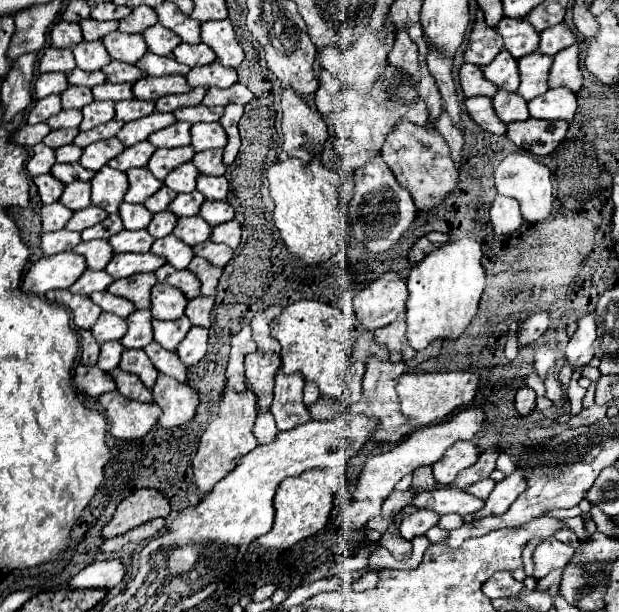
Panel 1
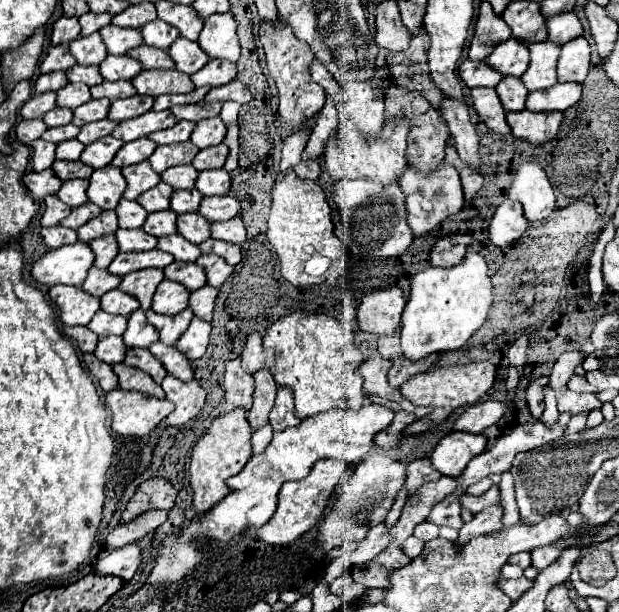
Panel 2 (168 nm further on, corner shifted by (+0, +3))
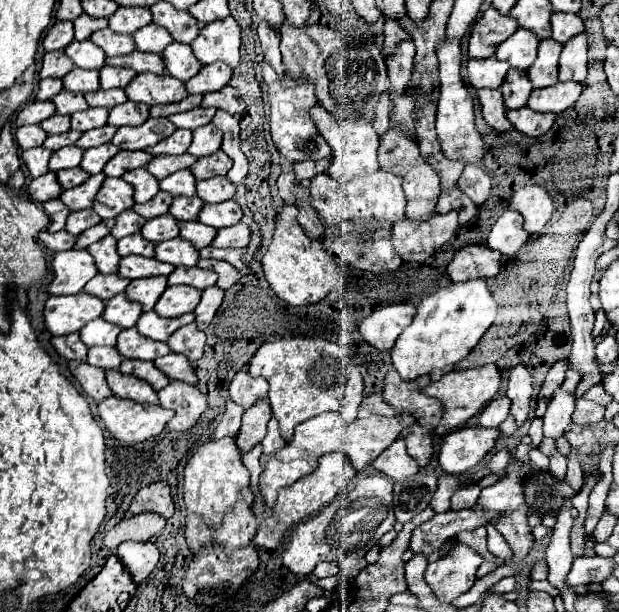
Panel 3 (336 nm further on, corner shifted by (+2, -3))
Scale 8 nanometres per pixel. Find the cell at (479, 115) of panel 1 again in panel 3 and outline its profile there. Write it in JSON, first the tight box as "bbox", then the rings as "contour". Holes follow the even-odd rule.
{"bbox":[478,89,512,131],"contour":[[[480,89],[478,99],[482,105],[482,115],[490,127],[494,127],[498,131],[512,129],[510,121],[506,119],[506,107],[504,107],[500,89]]]}

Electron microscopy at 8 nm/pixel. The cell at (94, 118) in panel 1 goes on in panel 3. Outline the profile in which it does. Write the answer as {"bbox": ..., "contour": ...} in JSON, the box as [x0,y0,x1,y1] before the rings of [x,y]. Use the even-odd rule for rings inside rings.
{"bbox":[72,107,108,133],"contour":[[[104,107],[86,109],[86,111],[80,111],[80,113],[72,115],[72,129],[84,133],[84,131],[106,125],[106,119],[108,119],[108,109],[104,109]]]}

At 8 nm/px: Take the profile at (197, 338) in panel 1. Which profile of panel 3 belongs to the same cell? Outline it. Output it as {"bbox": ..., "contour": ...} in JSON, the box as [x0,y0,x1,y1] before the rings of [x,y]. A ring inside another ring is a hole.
{"bbox":[168,323,206,363],"contour":[[[196,323],[184,325],[178,331],[174,331],[168,339],[168,345],[174,353],[182,353],[188,357],[190,363],[198,361],[202,357],[204,351],[204,343],[206,343],[206,335],[196,327]]]}

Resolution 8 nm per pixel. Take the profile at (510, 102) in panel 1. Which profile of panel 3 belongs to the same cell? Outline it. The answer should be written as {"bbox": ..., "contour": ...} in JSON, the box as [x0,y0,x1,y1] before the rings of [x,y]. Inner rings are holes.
{"bbox":[502,67,532,109],"contour":[[[512,67],[502,83],[502,93],[504,93],[504,103],[508,109],[520,109],[526,105],[528,95],[532,93],[532,83],[528,79],[526,69],[516,69]]]}

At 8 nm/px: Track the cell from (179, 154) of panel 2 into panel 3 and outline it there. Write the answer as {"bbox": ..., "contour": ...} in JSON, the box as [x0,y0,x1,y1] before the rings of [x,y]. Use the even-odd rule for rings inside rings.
{"bbox":[146,153,196,181],"contour":[[[184,153],[184,155],[160,155],[160,157],[154,157],[146,169],[160,181],[180,169],[190,169],[192,165],[196,163],[196,157],[190,155],[190,153]]]}

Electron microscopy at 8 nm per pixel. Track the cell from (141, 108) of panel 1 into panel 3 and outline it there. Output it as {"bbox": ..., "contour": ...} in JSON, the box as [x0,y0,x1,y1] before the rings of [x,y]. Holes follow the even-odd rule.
{"bbox":[108,101,148,127],"contour":[[[126,101],[124,105],[116,105],[110,109],[108,125],[124,127],[124,125],[142,125],[148,119],[148,105]]]}

